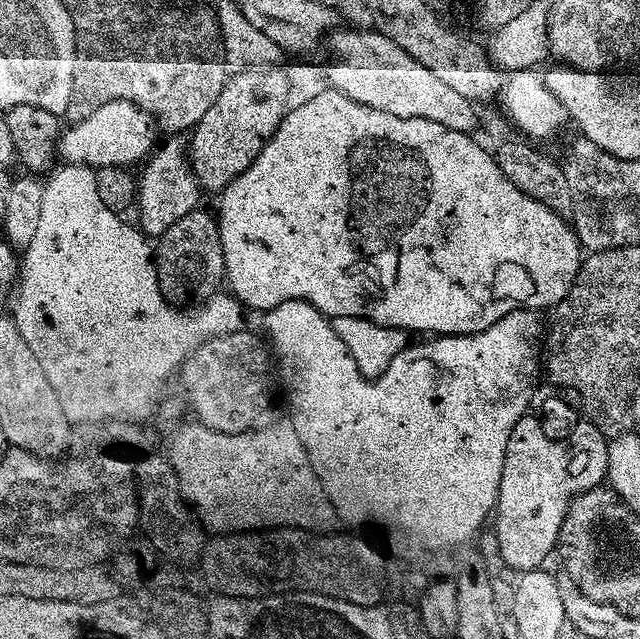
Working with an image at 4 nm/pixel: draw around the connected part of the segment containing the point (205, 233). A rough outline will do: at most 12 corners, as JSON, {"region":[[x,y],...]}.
{"region":[[194,210],[155,240],[161,293],[181,306],[217,295],[216,215]]}

